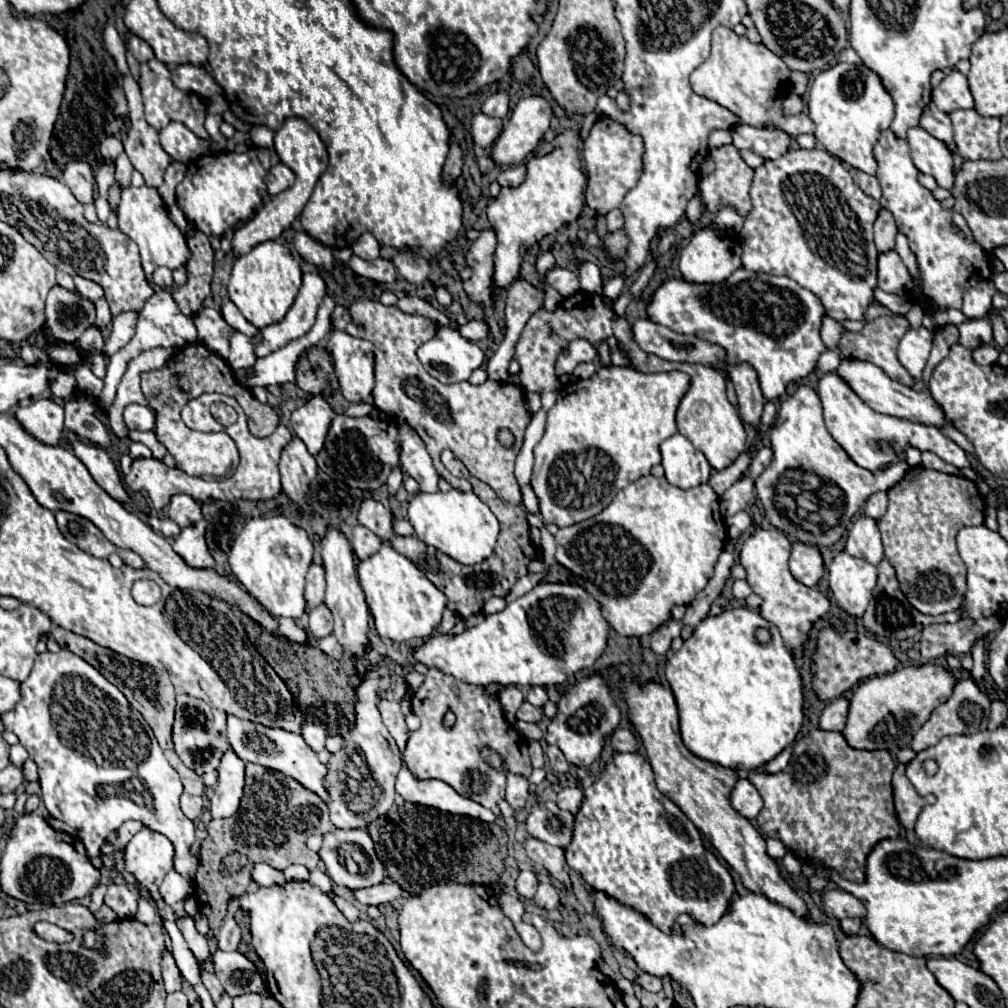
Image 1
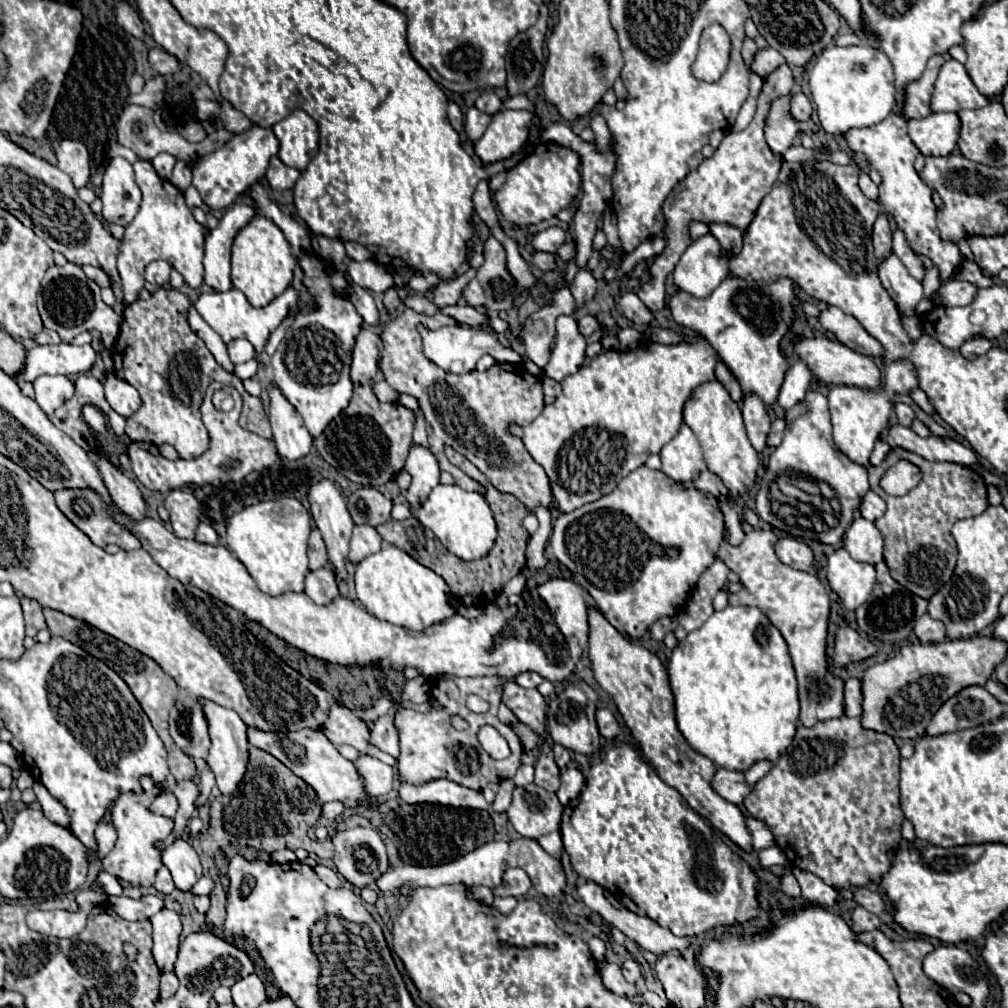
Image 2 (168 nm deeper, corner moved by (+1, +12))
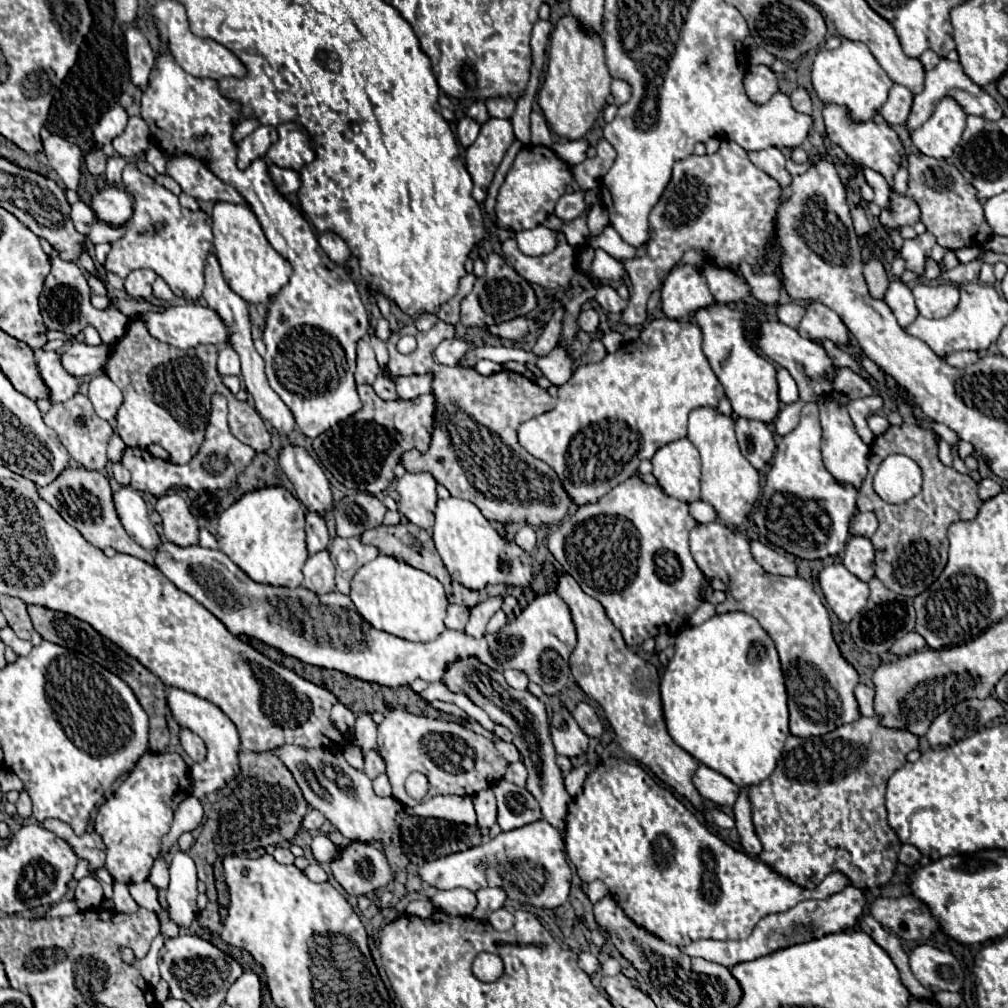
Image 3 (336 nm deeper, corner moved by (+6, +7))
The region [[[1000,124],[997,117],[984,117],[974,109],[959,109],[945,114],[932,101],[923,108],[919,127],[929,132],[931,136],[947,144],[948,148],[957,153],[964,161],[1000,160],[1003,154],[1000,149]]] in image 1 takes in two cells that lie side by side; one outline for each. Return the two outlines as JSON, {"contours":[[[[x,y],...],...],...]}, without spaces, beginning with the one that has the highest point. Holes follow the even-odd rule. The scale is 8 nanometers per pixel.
{"contours":[[[[932,101],[924,106],[918,125],[926,132],[929,132],[931,136],[945,142],[950,150],[955,151],[951,119],[948,114],[941,112]]],[[[974,109],[948,114],[953,126],[955,151],[964,161],[1000,160],[1000,124],[997,117],[984,117]]]]}

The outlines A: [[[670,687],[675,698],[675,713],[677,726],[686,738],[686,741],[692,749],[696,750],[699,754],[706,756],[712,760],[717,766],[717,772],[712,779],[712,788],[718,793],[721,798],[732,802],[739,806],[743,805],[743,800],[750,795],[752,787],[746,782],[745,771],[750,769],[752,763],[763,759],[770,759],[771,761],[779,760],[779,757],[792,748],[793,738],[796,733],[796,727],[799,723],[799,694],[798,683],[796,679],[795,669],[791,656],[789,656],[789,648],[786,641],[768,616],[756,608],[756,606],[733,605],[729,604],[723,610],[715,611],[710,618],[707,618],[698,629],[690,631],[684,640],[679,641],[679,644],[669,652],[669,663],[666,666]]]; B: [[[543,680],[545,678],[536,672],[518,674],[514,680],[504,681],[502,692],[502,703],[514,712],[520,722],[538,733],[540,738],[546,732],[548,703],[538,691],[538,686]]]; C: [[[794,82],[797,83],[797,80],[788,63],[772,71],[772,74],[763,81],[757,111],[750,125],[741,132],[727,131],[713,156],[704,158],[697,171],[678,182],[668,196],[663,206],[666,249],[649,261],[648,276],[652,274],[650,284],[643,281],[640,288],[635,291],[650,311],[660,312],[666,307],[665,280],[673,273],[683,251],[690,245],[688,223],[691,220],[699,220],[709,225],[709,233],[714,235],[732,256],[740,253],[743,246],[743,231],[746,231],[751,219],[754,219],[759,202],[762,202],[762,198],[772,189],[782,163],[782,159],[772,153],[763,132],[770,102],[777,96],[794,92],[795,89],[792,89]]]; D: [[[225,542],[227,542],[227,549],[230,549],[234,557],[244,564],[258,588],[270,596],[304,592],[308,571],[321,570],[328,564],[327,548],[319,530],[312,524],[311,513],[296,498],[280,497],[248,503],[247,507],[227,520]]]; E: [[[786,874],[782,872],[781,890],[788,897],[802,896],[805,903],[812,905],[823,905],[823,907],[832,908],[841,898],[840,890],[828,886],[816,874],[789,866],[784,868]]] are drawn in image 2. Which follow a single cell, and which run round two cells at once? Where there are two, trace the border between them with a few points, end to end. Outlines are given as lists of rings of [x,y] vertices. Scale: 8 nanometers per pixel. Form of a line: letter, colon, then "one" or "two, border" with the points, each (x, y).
A: two, border (717, 767), (721, 766), (744, 771)
B: two, border (514, 680), (523, 687), (537, 689)
C: two, border (709, 224), (711, 221), (725, 221), (735, 225), (742, 231)
D: two, border (313, 527), (310, 530), (306, 546), (309, 570)
E: two, border (789, 866), (791, 874), (799, 885), (801, 894)

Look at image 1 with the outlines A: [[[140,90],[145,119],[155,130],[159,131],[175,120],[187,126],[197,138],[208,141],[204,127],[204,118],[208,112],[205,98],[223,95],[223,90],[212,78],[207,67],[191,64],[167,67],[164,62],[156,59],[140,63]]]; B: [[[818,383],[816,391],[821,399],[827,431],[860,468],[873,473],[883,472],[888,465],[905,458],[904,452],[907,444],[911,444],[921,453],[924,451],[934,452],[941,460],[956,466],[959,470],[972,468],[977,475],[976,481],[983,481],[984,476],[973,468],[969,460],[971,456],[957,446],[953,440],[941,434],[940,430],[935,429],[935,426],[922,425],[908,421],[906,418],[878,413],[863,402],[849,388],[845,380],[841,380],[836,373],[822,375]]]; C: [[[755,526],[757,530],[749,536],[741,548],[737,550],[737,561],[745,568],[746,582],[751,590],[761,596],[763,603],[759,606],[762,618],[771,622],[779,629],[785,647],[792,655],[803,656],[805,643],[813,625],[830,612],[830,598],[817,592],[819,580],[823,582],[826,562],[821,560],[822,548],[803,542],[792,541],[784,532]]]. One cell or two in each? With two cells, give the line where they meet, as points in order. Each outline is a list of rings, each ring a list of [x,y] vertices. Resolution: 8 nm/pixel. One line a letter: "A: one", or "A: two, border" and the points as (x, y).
A: two, border (170, 67), (171, 80), (175, 86), (182, 91), (191, 91), (204, 98)
B: one
C: two, border (792, 541), (787, 561), (788, 570), (805, 585), (816, 587)

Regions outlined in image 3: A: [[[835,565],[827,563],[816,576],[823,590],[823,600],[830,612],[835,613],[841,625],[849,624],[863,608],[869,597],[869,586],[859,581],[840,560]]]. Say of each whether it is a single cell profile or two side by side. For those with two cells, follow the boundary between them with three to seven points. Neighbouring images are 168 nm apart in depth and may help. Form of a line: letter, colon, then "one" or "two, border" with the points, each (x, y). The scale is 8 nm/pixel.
A: one

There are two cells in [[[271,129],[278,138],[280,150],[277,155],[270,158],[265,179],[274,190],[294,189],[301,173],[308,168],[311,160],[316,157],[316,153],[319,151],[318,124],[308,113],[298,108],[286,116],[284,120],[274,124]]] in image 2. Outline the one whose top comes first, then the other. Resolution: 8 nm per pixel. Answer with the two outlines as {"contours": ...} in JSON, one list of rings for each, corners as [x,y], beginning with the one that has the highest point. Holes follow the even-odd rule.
{"contours":[[[[294,110],[272,126],[280,145],[277,156],[300,173],[304,172],[319,151],[319,127],[304,110]]],[[[277,155],[270,158],[270,163],[267,168],[265,179],[274,190],[291,190],[301,173],[290,166],[286,166]]]]}

